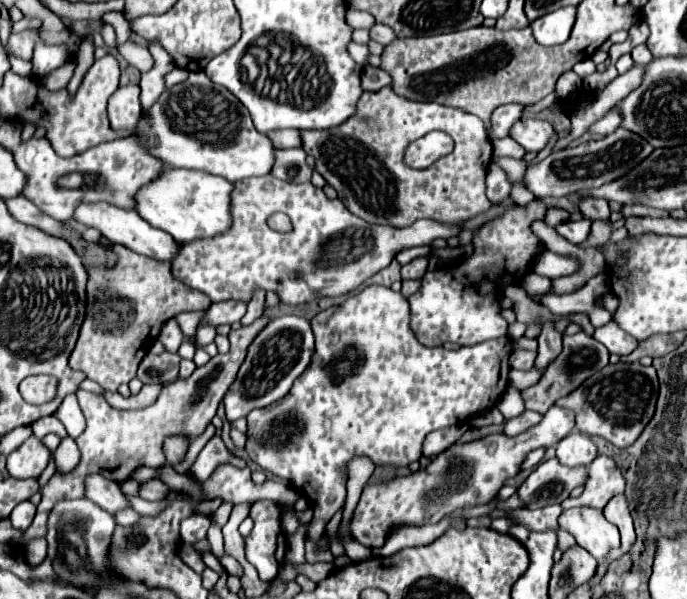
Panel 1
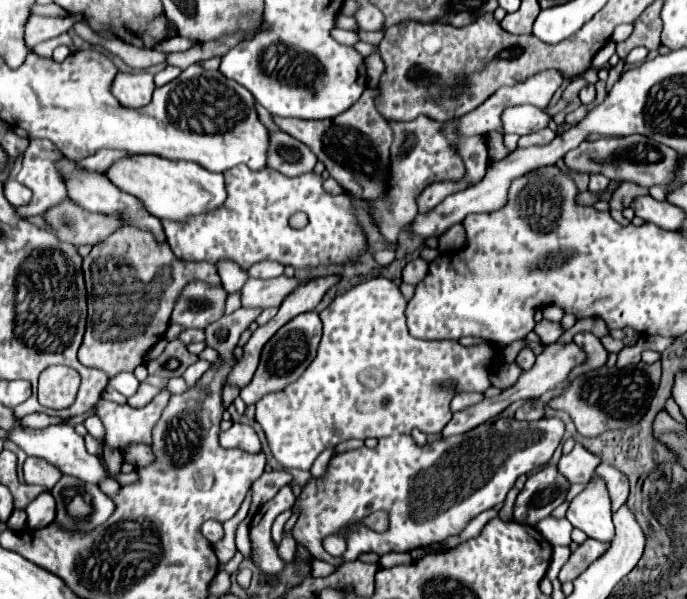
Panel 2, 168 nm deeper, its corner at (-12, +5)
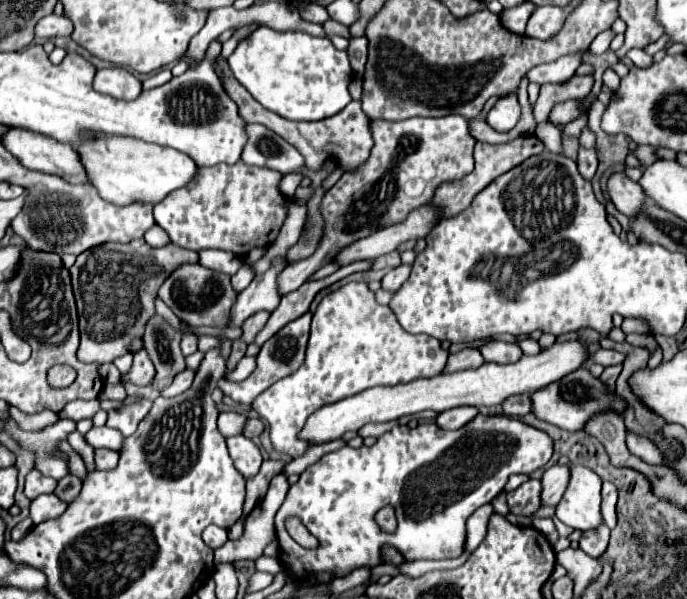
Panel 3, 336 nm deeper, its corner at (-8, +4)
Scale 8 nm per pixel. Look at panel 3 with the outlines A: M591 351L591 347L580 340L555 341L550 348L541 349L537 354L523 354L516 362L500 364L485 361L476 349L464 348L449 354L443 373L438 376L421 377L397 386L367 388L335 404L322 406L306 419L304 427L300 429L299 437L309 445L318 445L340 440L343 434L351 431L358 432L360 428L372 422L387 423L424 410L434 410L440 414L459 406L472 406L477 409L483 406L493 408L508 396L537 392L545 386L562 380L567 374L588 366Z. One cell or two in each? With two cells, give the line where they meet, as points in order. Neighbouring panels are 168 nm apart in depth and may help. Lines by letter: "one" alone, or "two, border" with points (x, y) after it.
A: two, border (484, 360), (478, 367), (465, 366), (457, 371), (443, 373)

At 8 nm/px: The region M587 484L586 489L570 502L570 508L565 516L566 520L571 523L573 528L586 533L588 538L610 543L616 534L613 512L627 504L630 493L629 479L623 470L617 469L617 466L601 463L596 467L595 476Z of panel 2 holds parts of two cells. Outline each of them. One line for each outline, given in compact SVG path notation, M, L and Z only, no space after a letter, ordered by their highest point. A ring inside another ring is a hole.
M601 463L596 467L595 476L605 483L613 512L616 512L620 506L627 504L630 483L623 470L617 469L617 466L612 464Z
M593 476L588 486L578 496L570 502L570 508L566 513L566 520L571 523L573 528L580 529L586 533L588 538L596 539L600 542L612 541L615 537L615 525L613 523L613 511L611 509L611 499L609 497L605 483Z

